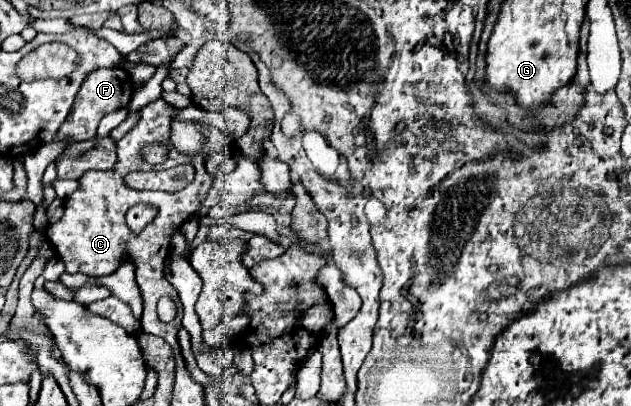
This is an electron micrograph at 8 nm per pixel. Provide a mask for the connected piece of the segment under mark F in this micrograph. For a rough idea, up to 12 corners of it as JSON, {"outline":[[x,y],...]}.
{"outline":[[123,67],[83,79],[59,139],[93,139],[107,113],[131,101]]}

